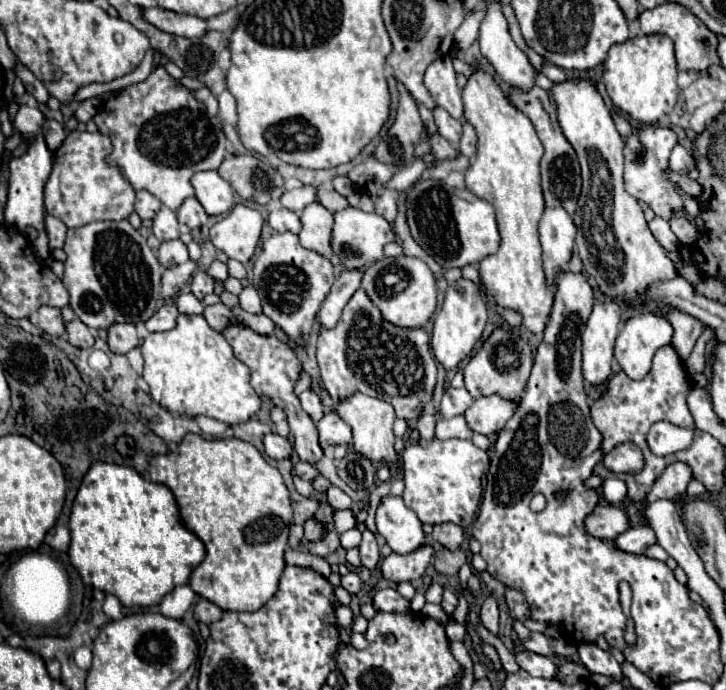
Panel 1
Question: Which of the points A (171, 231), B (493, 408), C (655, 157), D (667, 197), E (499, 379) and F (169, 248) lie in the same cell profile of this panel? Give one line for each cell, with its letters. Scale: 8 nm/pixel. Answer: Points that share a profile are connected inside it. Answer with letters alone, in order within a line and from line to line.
A
B
C D
E
F

